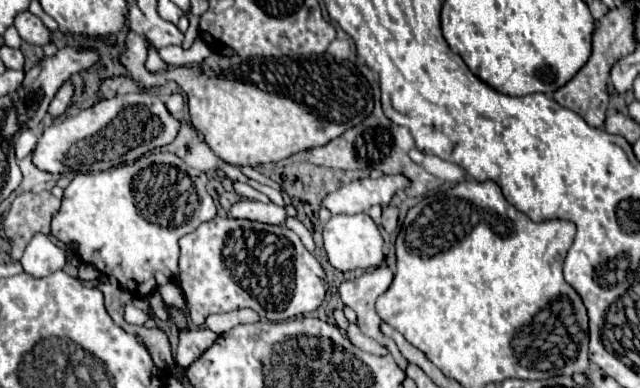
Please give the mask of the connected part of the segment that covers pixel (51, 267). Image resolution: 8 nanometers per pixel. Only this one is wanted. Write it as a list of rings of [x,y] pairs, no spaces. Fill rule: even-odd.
[[[36,233],[28,243],[20,263],[26,273],[34,277],[46,277],[64,267],[66,255],[64,255],[64,249],[58,247],[48,235]]]

